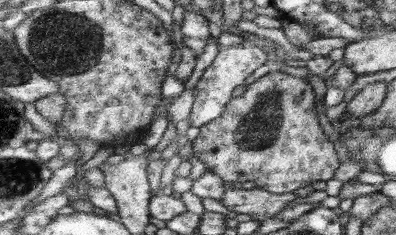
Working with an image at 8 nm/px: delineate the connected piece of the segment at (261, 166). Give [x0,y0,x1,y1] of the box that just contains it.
[192,71,341,194]

